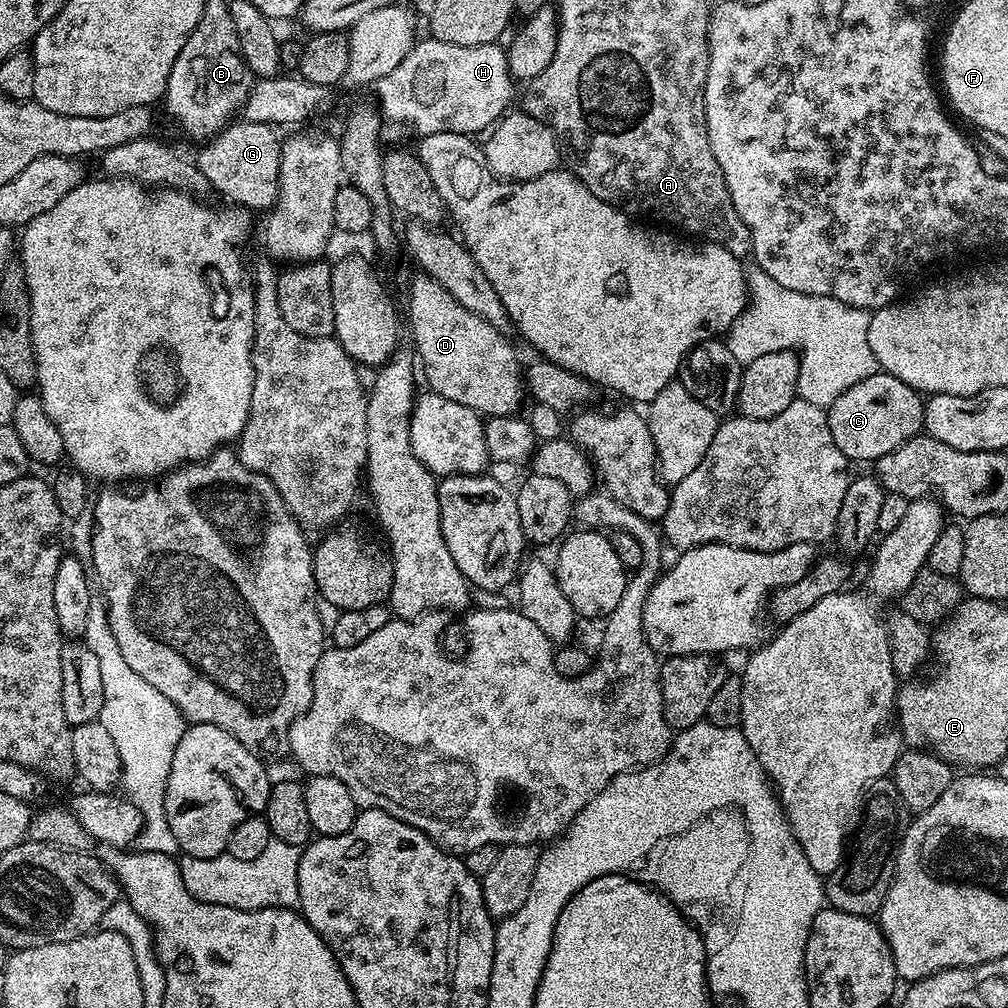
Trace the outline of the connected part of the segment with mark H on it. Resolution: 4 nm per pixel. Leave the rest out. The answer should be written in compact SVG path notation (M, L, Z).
M428 36L419 39L410 53L398 64L397 69L374 85L378 96L378 108L388 121L394 120L412 126L423 137L438 133L462 133L477 135L493 127L502 115L511 107L512 87L514 81L509 73L507 51L499 44L458 46L448 44Z

